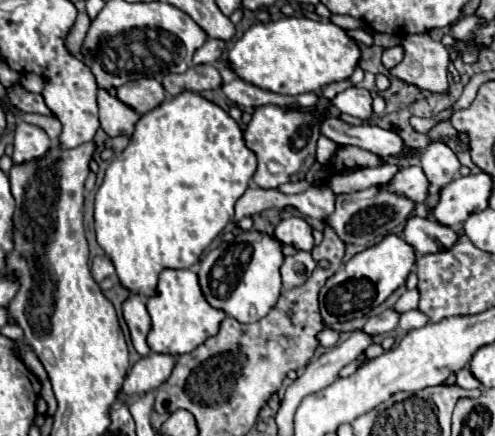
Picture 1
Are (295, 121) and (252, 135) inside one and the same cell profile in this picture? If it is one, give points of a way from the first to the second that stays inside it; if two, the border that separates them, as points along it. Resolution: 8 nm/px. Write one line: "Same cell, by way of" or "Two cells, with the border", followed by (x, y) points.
Same cell, by way of (294, 119), (271, 125)

